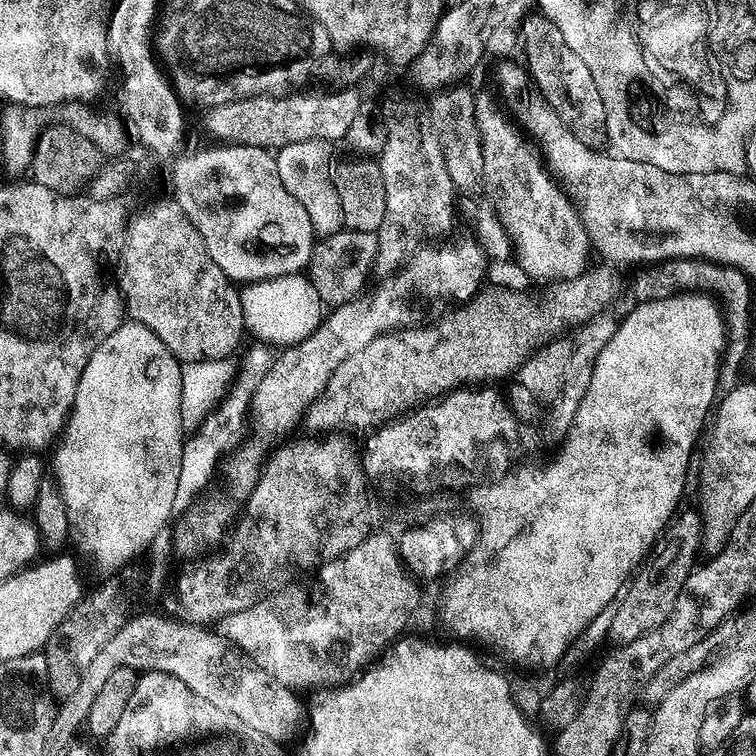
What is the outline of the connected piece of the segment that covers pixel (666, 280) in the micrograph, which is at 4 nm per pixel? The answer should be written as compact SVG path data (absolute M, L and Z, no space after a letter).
M661 260L654 264L641 267L640 272L632 280L632 296L636 304L646 302L662 302L675 296L703 294L718 301L718 307L724 317L726 343L718 369L718 388L721 393L737 388L736 371L748 355L748 345L752 336L752 288L749 277L740 268L715 264L709 260Z

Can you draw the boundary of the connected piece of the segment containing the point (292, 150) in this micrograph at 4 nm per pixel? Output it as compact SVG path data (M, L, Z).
M311 140L294 142L294 146L282 146L275 153L278 178L282 178L282 186L286 186L286 190L298 198L298 206L306 210L313 233L320 238L333 236L335 232L341 231L344 223L338 190L332 181L332 148L333 145L327 140Z

